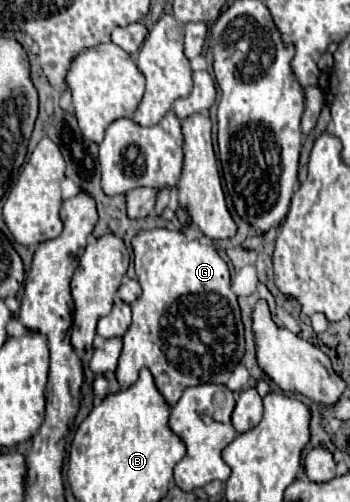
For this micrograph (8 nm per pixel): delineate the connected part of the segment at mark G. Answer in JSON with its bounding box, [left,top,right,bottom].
[117,229,245,405]

